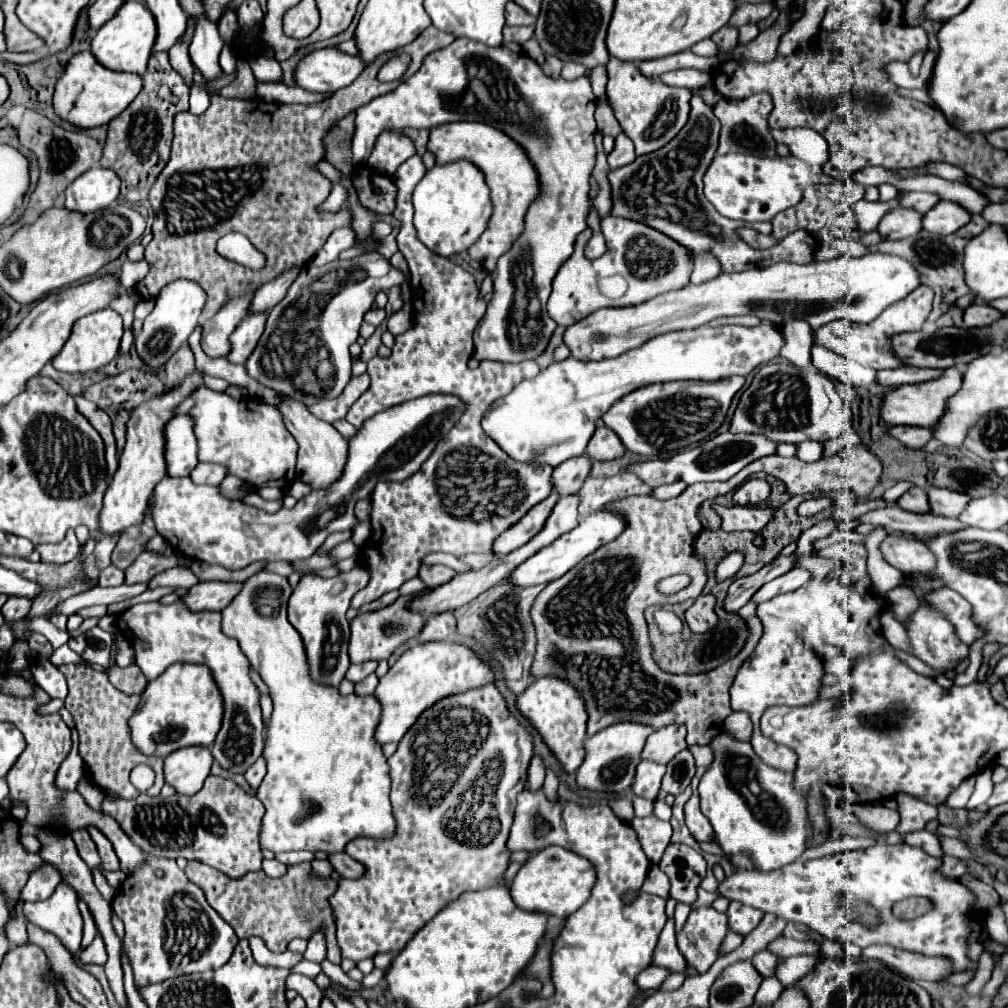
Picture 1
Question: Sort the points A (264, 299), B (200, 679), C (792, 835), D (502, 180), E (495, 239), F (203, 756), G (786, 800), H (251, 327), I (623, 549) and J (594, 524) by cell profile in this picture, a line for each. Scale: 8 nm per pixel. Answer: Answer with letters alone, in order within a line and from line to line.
A
B
C G
D E
F
H
I
J

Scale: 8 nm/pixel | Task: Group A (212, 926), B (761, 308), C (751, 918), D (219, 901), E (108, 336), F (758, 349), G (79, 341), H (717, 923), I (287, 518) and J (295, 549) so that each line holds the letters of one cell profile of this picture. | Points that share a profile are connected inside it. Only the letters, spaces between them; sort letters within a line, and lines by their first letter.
A
B
C
D
E G
F
H
I J

